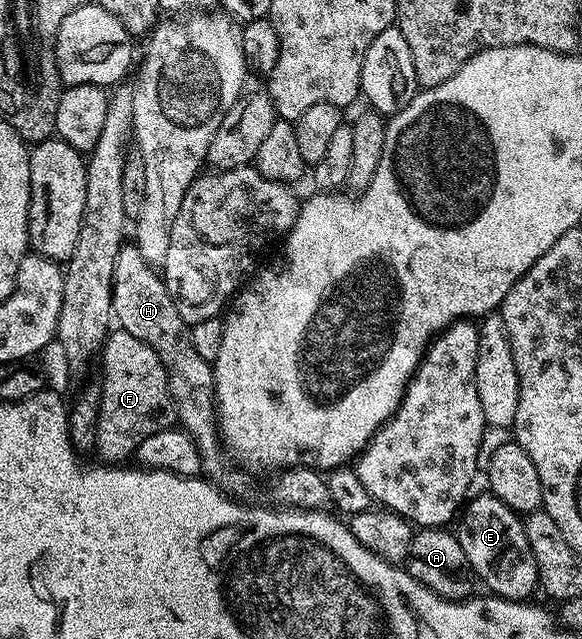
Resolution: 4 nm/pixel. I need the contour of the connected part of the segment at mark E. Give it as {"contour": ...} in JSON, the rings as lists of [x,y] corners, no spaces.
{"contour":[[[489,493],[476,495],[465,504],[457,520],[458,527],[456,526],[460,549],[464,549],[468,557],[471,572],[477,578],[478,575],[482,578],[482,583],[486,586],[483,588],[487,592],[502,599],[529,600],[533,596],[530,594],[538,587],[538,566],[530,551],[525,522],[520,518],[519,512],[504,505],[504,501],[496,496]]]}

